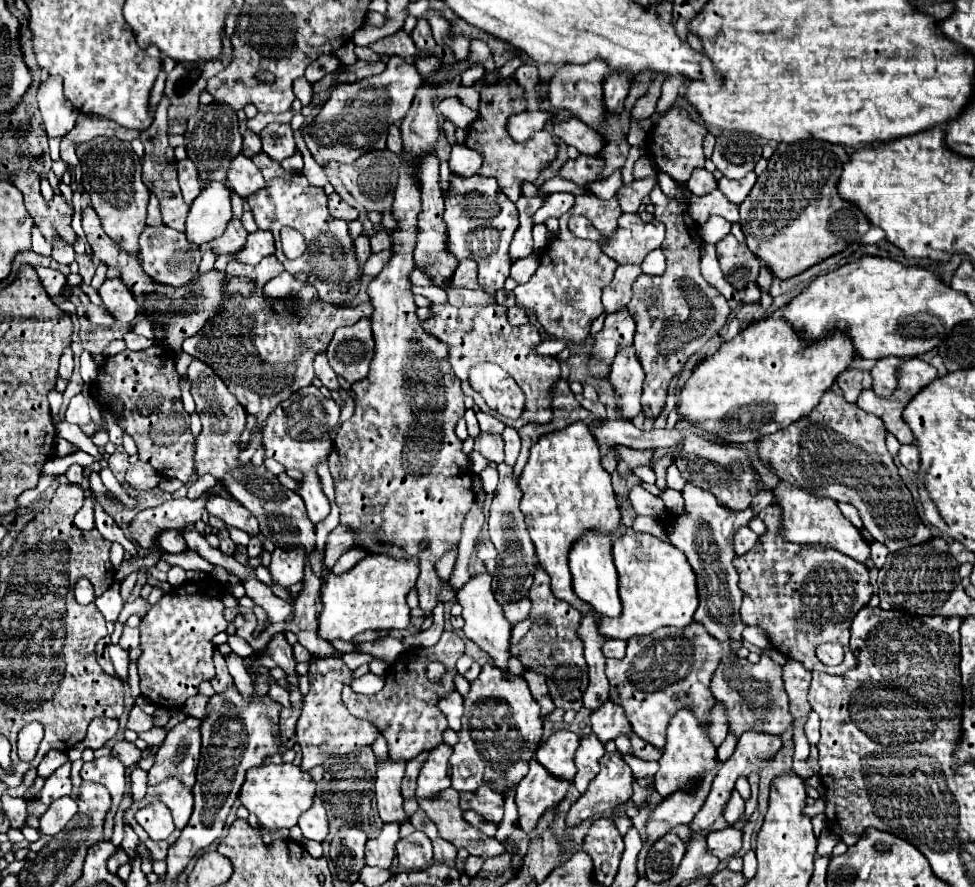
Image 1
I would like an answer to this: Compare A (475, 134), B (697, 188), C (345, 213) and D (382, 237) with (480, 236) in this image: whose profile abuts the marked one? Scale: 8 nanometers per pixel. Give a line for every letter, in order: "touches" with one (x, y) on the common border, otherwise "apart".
A: touches (499, 186)
B: apart
C: apart
D: apart

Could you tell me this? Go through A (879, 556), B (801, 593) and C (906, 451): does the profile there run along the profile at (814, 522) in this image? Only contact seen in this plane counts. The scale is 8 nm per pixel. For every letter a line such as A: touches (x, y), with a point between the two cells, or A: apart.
A: touches (870, 551)
B: touches (810, 546)
C: apart

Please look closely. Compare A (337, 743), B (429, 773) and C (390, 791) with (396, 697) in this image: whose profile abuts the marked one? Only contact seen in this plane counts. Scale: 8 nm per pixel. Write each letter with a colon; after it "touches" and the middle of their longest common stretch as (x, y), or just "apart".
A: touches (355, 715)
B: touches (435, 745)
C: touches (397, 759)

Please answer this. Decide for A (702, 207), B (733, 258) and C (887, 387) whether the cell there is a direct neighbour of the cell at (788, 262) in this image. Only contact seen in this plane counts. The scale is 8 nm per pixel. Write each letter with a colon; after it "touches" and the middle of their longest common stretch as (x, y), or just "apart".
A: touches (739, 213)
B: touches (753, 252)
C: apart

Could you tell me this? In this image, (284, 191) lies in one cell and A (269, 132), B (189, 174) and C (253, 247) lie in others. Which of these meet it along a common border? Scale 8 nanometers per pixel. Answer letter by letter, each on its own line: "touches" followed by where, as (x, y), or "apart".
A: touches (269, 157)
B: apart
C: touches (272, 235)

